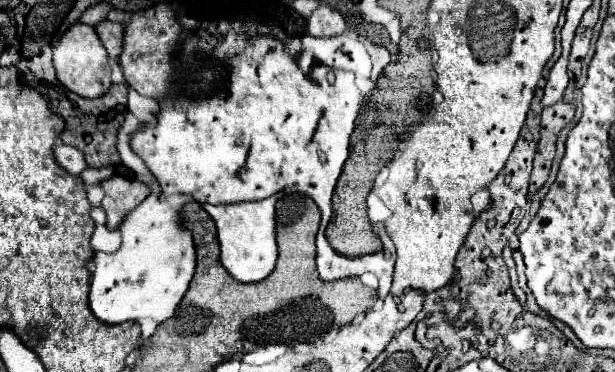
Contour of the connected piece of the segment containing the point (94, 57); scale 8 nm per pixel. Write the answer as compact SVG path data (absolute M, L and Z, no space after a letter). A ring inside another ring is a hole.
M72 23L54 45L54 69L56 79L60 85L64 85L68 91L86 97L86 99L98 99L102 93L110 87L110 67L108 67L108 53L102 47L94 27L86 23Z

